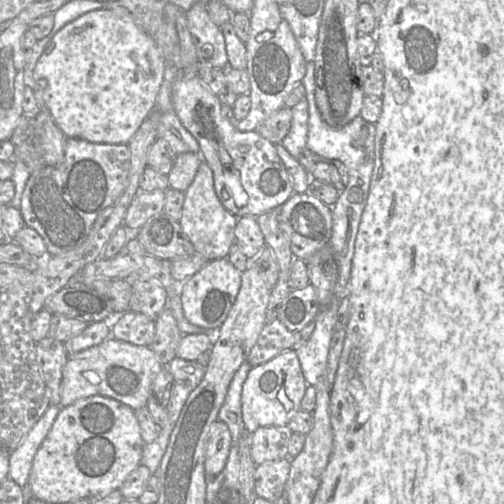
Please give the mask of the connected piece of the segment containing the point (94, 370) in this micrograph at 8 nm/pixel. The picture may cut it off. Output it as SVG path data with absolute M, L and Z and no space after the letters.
M107 339L99 345L75 354L70 354L62 370L60 407L90 396L104 396L139 409L147 406L153 380L164 367L155 353L146 346L133 345L125 341Z

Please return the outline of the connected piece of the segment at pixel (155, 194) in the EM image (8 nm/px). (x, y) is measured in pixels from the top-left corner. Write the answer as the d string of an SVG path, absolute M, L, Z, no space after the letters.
M165 190L138 192L125 214L123 225L132 229L140 229L148 219L163 213Z

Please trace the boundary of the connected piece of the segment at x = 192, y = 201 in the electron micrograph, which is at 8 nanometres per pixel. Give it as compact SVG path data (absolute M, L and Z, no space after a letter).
M202 161L194 181L185 192L180 226L196 250L196 255L206 261L227 258L231 246L235 243L237 216L226 210L221 204L214 188L213 172Z

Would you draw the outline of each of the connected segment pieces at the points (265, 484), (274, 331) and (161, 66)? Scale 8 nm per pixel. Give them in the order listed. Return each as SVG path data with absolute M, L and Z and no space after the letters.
M284 458L257 465L254 473L254 491L257 497L270 502L283 494L289 476L291 460Z
M274 319L264 326L258 339L252 347L247 362L251 367L261 365L281 354L286 349L292 349L294 333L279 319Z
M99 9L66 24L50 40L34 70L33 83L43 89L47 110L67 138L92 143L127 144L156 108L166 62L154 40L129 17Z

